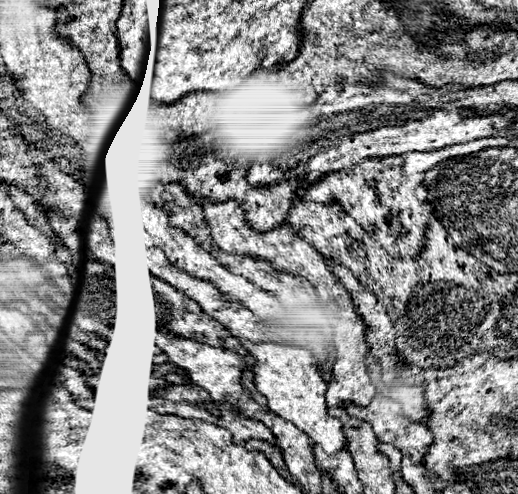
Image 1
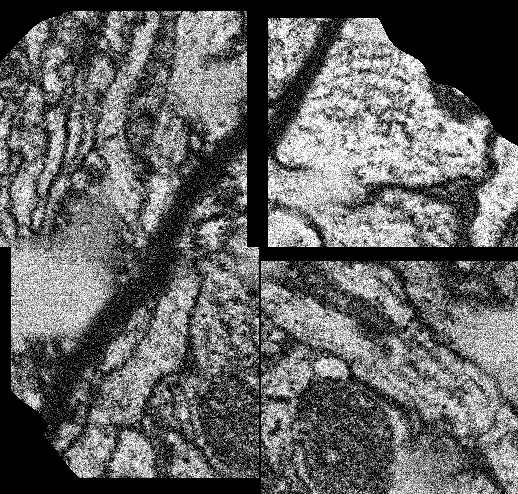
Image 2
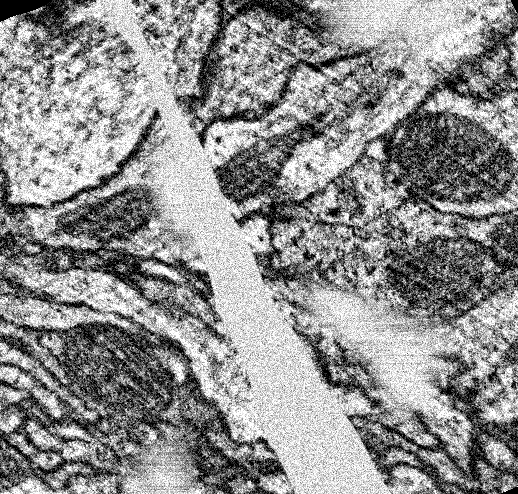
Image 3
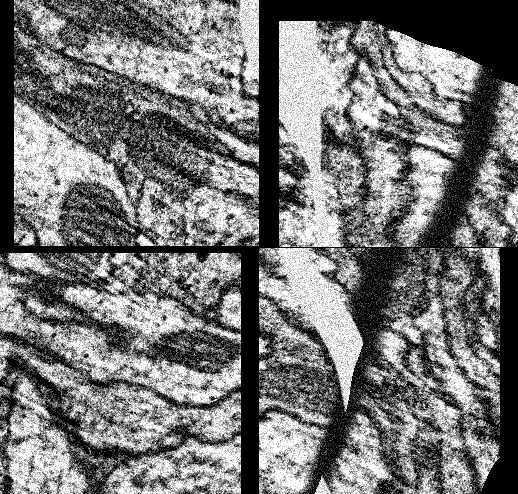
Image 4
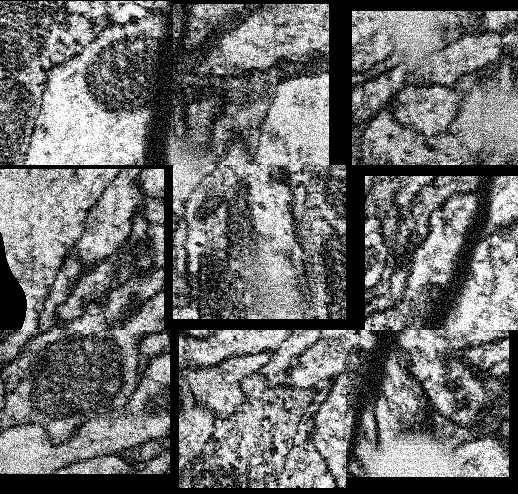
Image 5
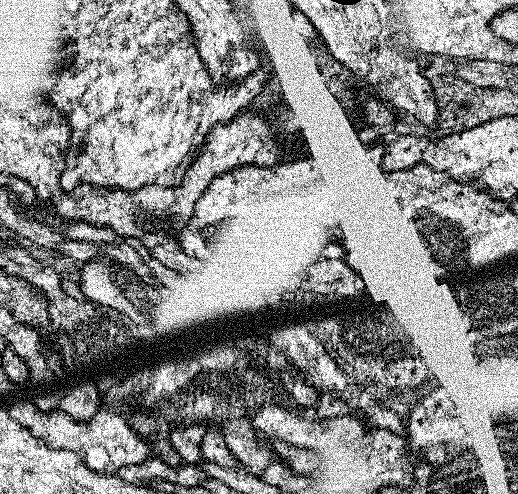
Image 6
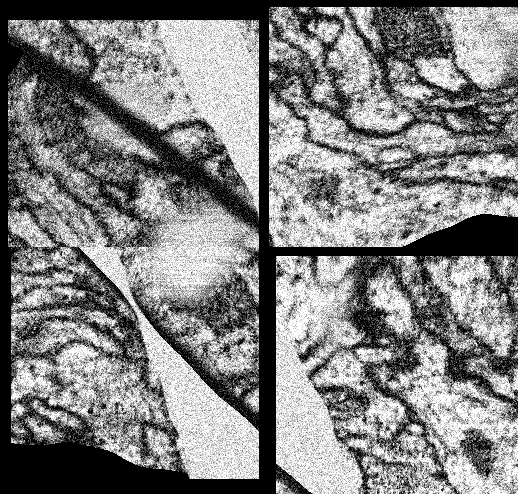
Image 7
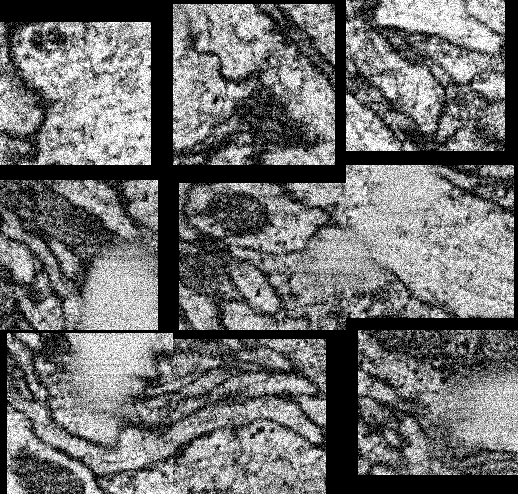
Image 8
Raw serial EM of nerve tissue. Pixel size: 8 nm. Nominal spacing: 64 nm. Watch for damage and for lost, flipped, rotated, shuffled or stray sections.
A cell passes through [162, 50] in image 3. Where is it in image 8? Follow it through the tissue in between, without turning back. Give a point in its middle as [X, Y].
[119, 104]

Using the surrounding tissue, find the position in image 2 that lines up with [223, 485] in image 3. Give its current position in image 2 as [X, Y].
[57, 354]

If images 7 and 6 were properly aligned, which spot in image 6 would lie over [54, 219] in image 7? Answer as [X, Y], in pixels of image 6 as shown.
[19, 302]

